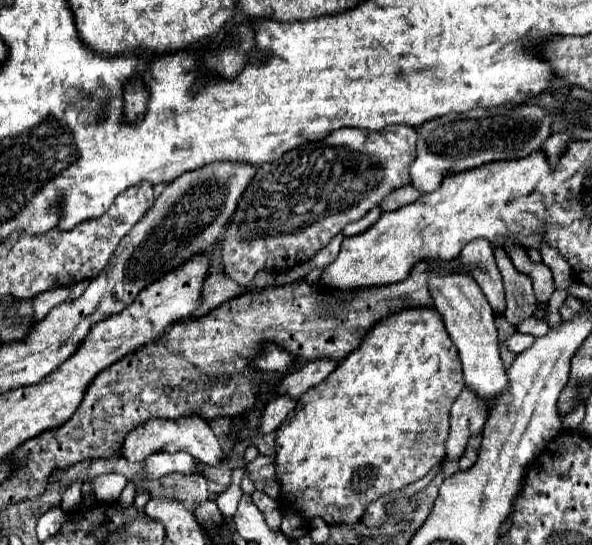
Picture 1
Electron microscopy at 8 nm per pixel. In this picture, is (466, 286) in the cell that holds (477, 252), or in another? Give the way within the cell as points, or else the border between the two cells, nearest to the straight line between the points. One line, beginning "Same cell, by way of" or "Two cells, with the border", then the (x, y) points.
Two cells, with the border (470, 275), (473, 276), (475, 282), (481, 287), (496, 317)

